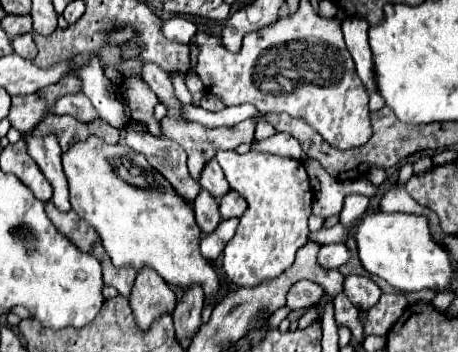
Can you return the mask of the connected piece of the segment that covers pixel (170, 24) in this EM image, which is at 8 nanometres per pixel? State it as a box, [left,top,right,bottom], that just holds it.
[163,16,197,44]

